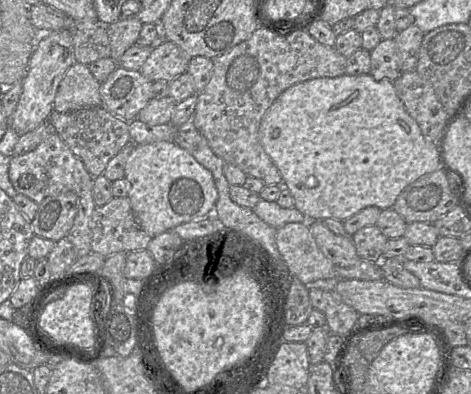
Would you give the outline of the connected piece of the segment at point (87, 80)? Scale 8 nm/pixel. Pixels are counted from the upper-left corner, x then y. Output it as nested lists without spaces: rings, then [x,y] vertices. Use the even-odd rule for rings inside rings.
[[[75,62],[61,80],[53,103],[53,110],[70,112],[84,107],[102,106],[100,95],[101,83],[97,81],[89,70],[88,65]]]

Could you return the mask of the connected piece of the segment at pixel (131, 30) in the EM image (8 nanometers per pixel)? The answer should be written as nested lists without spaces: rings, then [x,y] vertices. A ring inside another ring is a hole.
[[[122,17],[106,26],[110,41],[110,58],[118,62],[131,46],[135,45],[143,23],[133,17]]]

